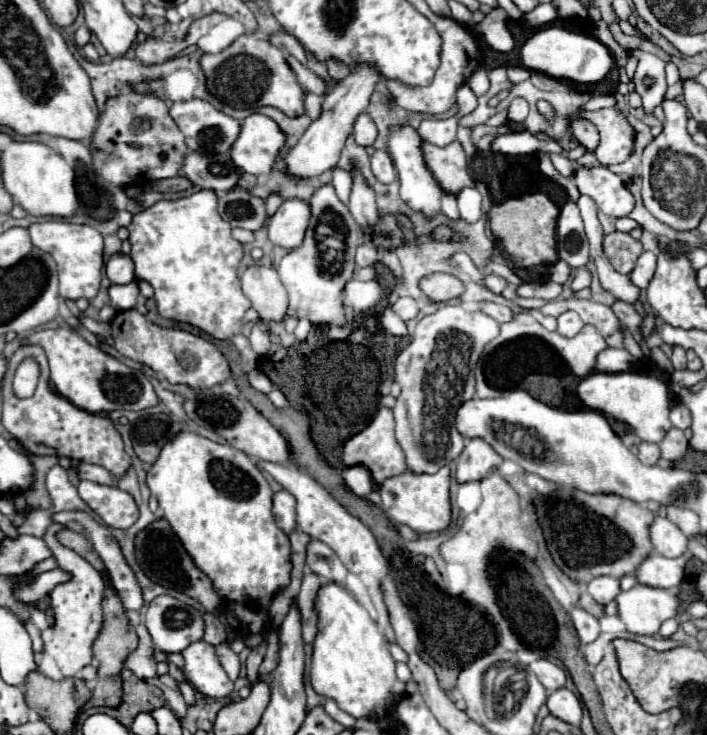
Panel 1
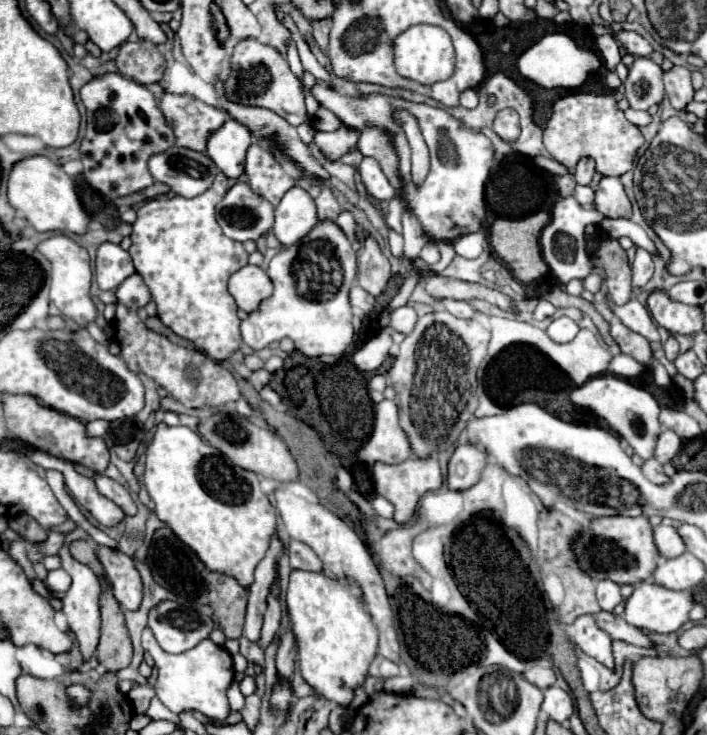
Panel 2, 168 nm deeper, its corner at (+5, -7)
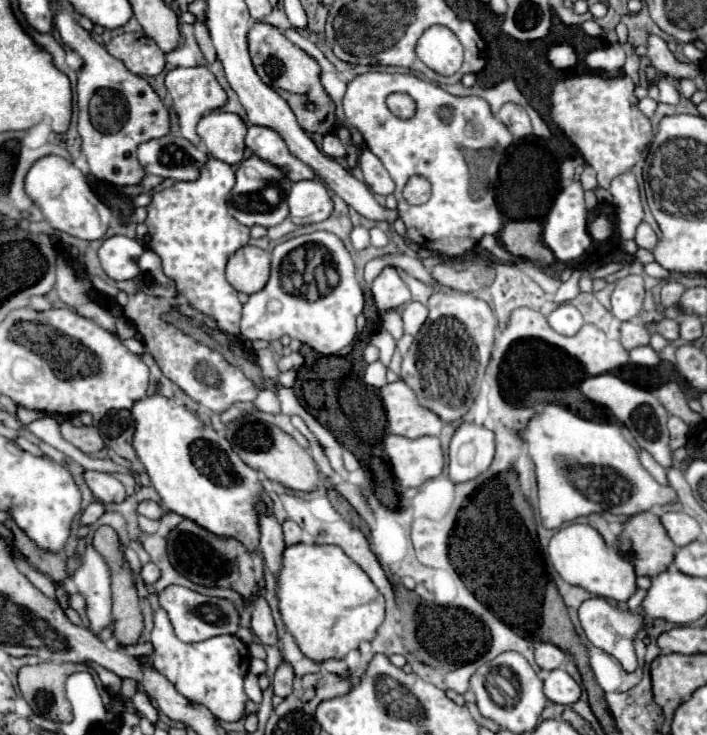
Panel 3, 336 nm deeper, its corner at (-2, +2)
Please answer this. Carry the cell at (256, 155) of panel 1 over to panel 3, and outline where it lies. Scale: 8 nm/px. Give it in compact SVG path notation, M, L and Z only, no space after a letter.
M208 113L196 127L208 153L228 165L236 165L244 159L246 123L236 113Z

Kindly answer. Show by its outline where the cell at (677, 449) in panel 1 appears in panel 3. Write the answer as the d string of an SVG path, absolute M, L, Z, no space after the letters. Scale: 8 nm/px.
M670 417L668 429L670 429L670 449L674 451L674 449L684 447L688 441L688 425L678 417Z

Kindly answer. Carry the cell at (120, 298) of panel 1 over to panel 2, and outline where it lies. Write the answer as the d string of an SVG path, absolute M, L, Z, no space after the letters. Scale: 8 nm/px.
M133 274L129 276L119 288L117 288L117 298L121 304L137 310L137 308L143 308L151 302L151 294L149 294L149 288L145 286L143 278L139 274Z

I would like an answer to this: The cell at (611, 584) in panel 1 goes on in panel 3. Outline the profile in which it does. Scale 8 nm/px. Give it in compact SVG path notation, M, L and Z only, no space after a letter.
M588 525L562 527L550 539L550 561L560 577L570 585L580 585L590 593L614 601L628 601L636 591L636 575L632 563L624 561L616 549L608 547L600 533Z

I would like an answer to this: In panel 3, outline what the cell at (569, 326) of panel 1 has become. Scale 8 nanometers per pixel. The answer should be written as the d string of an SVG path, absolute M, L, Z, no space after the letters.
M564 303L564 305L558 305L558 309L548 315L548 323L560 335L574 335L584 325L584 319L574 305Z

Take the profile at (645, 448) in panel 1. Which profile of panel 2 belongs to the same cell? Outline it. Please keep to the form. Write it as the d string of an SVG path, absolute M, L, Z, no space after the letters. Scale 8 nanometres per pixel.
M653 458L653 460L647 460L641 470L643 470L643 474L645 474L653 484L667 484L667 482L671 482L671 478L663 474L663 466L661 466L655 458Z

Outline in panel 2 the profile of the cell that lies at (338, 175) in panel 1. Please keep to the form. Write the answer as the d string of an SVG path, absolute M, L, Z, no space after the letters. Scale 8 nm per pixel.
M341 212L341 216L337 218L337 226L343 230L343 234L345 234L351 242L357 240L357 236L355 236L355 220L353 220L353 216L351 216L349 212Z

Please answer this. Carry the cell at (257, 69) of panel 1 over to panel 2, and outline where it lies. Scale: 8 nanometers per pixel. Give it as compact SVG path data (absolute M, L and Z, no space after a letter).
M245 38L245 40L237 42L235 52L233 52L233 58L231 58L231 76L229 76L229 80L225 82L225 94L227 94L229 100L239 102L239 104L245 104L245 106L263 106L263 108L269 108L269 110L273 110L275 114L283 116L291 126L299 126L299 124L303 124L303 122L309 120L307 110L305 110L305 96L303 96L301 78L297 78L297 76L289 70L289 64L287 64L287 60L281 56L279 50L275 50L275 48L267 46L267 44L257 42L255 38Z

